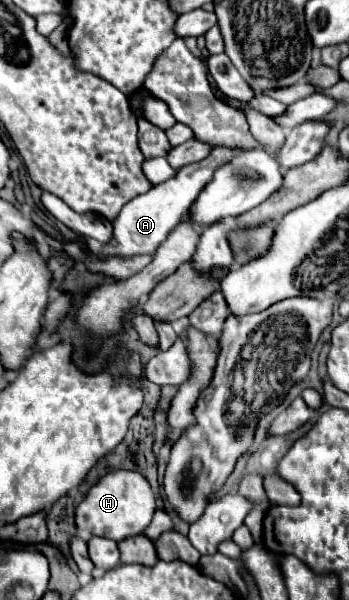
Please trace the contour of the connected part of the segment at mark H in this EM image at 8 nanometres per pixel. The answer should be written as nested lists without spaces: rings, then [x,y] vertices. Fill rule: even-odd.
[[[114,470],[106,476],[100,478],[98,484],[94,484],[86,498],[76,506],[74,514],[76,514],[76,528],[77,536],[84,541],[88,541],[92,536],[104,536],[104,538],[110,538],[110,540],[124,540],[128,536],[136,536],[136,534],[142,534],[142,530],[150,524],[152,520],[152,514],[156,510],[156,498],[152,494],[152,488],[150,484],[146,482],[146,478],[140,474],[140,472],[132,472],[132,470]]]

